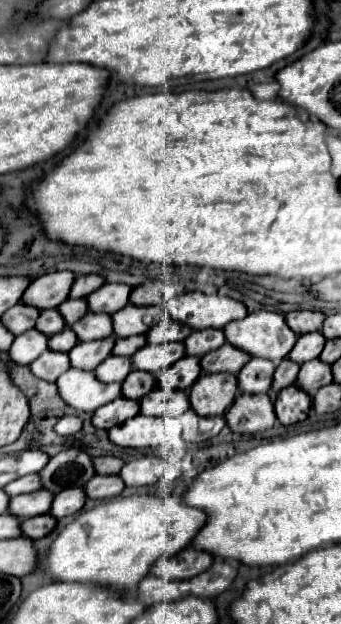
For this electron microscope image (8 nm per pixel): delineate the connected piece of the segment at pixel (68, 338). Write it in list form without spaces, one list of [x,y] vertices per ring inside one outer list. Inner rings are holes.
[[[65,328],[59,334],[49,338],[49,348],[57,350],[57,352],[69,352],[75,344],[77,344],[77,336],[71,328]]]

